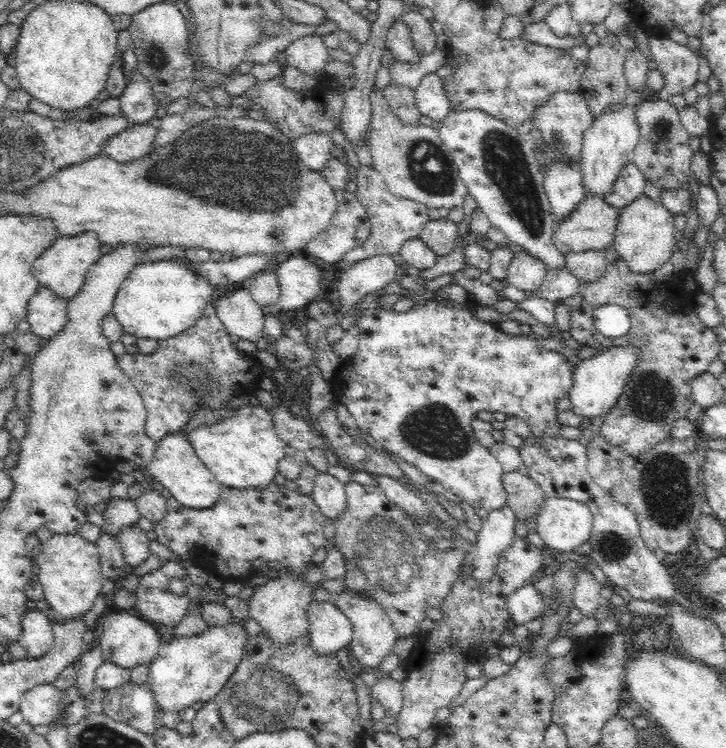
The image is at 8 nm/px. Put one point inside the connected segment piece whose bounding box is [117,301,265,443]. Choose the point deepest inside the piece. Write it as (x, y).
(200, 368)

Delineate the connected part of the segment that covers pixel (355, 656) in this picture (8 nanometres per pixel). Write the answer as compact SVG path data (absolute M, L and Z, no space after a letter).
M342 596L338 600L339 609L347 616L352 629L352 638L349 642L348 651L355 665L366 671L374 671L384 662L384 657L398 644L395 629L391 625L389 616L379 607L378 602L372 602L371 598L360 598L360 596Z

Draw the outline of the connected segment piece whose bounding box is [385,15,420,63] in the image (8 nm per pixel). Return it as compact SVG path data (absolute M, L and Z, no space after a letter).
M400 15L386 31L385 46L394 53L400 62L415 63L420 60L419 54L411 41L411 30L404 17Z

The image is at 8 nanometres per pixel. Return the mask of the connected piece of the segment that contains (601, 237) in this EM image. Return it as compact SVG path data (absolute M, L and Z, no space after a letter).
M587 194L567 214L562 221L556 221L554 233L551 234L551 242L555 243L555 249L560 254L570 252L584 252L585 250L604 251L611 245L612 235L618 222L618 209L610 206L602 196Z

